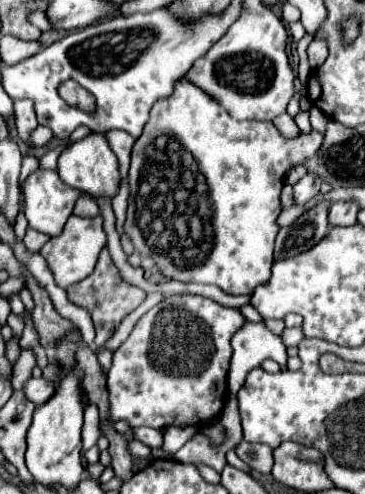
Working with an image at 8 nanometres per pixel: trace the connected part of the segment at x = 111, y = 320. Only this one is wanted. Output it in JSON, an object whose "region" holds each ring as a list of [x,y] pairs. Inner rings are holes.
{"region":[[[107,249],[99,255],[99,261],[95,265],[95,271],[87,279],[83,279],[81,283],[75,283],[73,287],[69,287],[67,289],[67,295],[69,295],[69,299],[75,305],[85,307],[91,313],[93,323],[95,323],[95,331],[97,331],[97,337],[95,337],[95,345],[97,347],[103,347],[107,343],[107,339],[111,339],[111,335],[115,333],[115,329],[119,327],[119,323],[123,321],[123,317],[129,315],[147,297],[147,293],[143,289],[139,289],[139,287],[135,287],[131,283],[121,281],[119,271],[113,265]]]}

